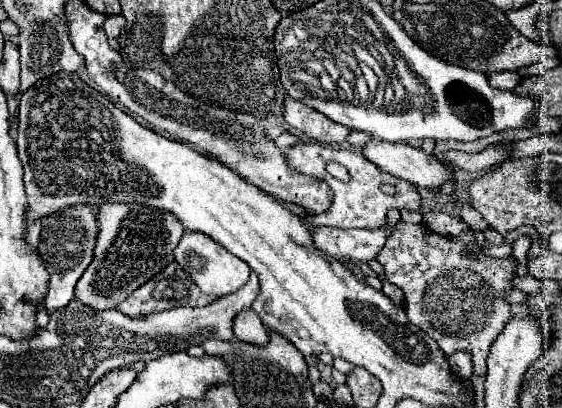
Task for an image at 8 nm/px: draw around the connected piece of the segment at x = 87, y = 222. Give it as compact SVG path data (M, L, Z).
M74 205L70 209L52 213L44 219L38 253L50 273L50 289L44 301L48 311L66 307L72 301L76 281L80 279L80 275L86 271L86 267L94 257L94 241L96 241L96 209L90 205Z

